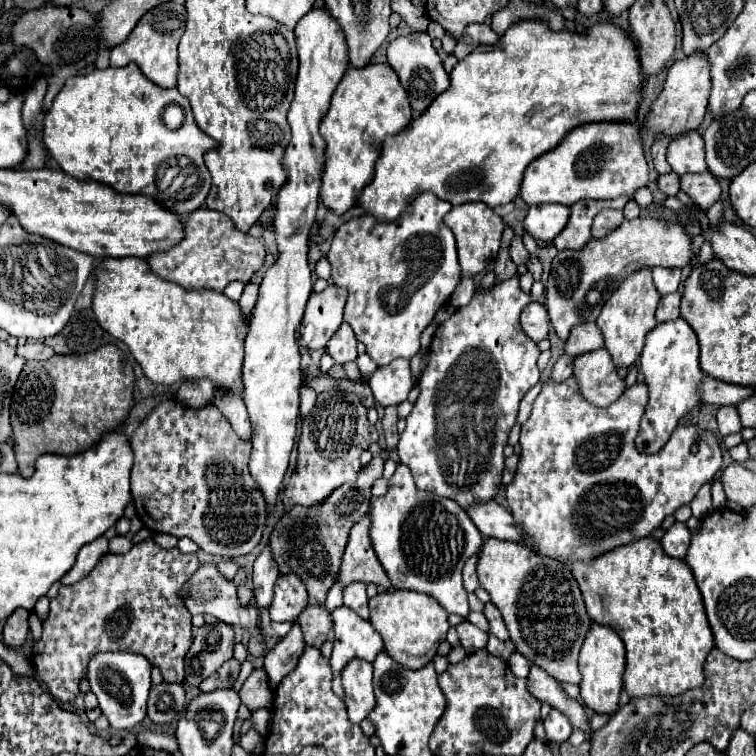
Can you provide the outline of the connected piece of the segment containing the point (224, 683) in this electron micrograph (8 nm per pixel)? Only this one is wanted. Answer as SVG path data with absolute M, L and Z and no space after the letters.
M230 659L228 663L224 663L224 667L220 667L220 671L216 675L204 679L204 683L200 683L200 689L204 693L216 691L216 689L222 689L222 687L228 689L238 679L238 671L240 671L240 663L236 659Z

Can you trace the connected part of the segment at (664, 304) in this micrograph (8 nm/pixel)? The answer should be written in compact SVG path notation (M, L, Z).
M680 293L664 295L656 309L656 321L664 323L664 321L670 321L676 317L680 317Z

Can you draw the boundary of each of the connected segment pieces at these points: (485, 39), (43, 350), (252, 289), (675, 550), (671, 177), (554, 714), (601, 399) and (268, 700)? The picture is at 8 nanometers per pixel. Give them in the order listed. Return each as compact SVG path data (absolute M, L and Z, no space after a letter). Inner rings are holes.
M474 23L464 29L464 35L460 43L456 43L454 55L458 61L462 61L468 53L472 53L478 45L494 45L498 41L498 35L490 29L486 23Z
M26 343L26 345L18 347L18 355L24 357L26 361L30 361L30 359L44 361L44 359L50 359L54 355L54 351L52 351L52 347L44 345L44 343Z
M248 283L246 289L244 289L244 293L242 293L242 297L240 297L240 307L242 307L242 311L246 311L246 313L250 315L252 309L254 309L256 299L258 299L258 285Z
M674 523L662 537L662 547L664 551L674 557L674 559L684 559L688 547L690 547L690 529L686 527L686 523Z
M674 173L660 175L660 177L658 177L658 189L660 189L666 197L676 195L678 189L680 189L680 177L676 177Z
M552 709L550 715L544 719L544 729L546 729L546 739L556 741L556 743L566 741L572 733L572 725L568 723L566 715L556 709Z
M598 349L598 351L590 351L584 355L578 355L574 359L574 379L578 381L580 393L582 397L594 405L594 407L608 407L610 403L614 403L622 391L624 391L624 381L618 377L616 369L612 367L612 357L608 355L608 351Z
M254 669L252 675L246 679L246 683L240 689L240 699L242 703L250 709L250 713L254 713L256 709L264 707L264 705L272 705L272 689L268 687L268 677L264 669Z

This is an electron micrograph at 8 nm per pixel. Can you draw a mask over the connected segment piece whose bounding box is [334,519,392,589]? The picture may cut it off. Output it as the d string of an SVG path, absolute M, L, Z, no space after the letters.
M360 519L352 527L350 539L342 557L342 565L334 583L348 585L350 581L376 583L376 585L382 585L384 589L392 587L388 573L384 571L372 547L368 545L368 519Z

